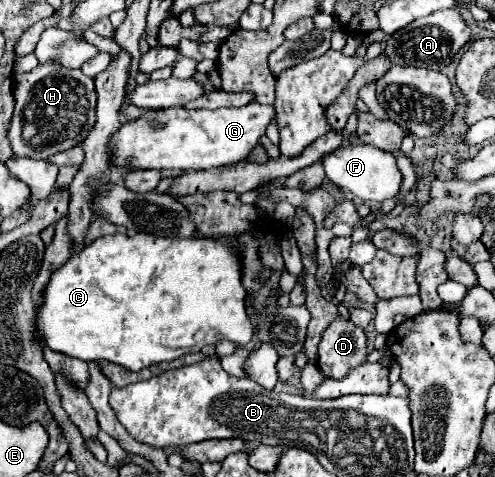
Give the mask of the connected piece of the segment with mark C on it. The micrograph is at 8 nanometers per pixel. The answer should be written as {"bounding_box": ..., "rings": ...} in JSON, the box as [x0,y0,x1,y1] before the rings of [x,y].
{"bounding_box":[36,233,254,371],"rings":[[[136,233],[134,237],[128,235],[108,235],[108,237],[98,237],[90,245],[86,245],[82,251],[72,253],[72,257],[58,267],[48,285],[44,287],[40,307],[36,311],[36,335],[40,337],[40,345],[46,345],[52,351],[64,353],[68,357],[78,357],[82,361],[110,361],[116,365],[122,365],[124,369],[130,371],[140,371],[144,367],[150,367],[154,363],[162,361],[172,361],[184,355],[186,351],[200,351],[204,345],[214,345],[222,339],[234,341],[236,345],[246,345],[252,335],[254,327],[246,315],[244,309],[244,287],[240,281],[240,257],[236,257],[236,245],[232,241],[210,241],[210,239],[200,239],[200,237],[154,237],[148,233]]]}

